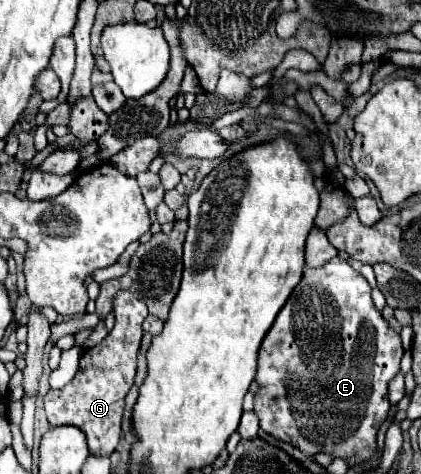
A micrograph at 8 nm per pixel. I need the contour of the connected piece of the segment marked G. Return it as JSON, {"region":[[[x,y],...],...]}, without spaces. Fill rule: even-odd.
{"region":[[[120,291],[114,301],[114,313],[116,323],[112,331],[98,345],[82,353],[80,369],[70,385],[62,389],[50,389],[44,397],[44,408],[50,425],[74,425],[82,429],[88,437],[90,453],[94,455],[110,455],[120,441],[124,399],[134,383],[136,353],[142,339],[142,321],[146,319],[148,309],[140,299],[130,295],[130,291]]]}

